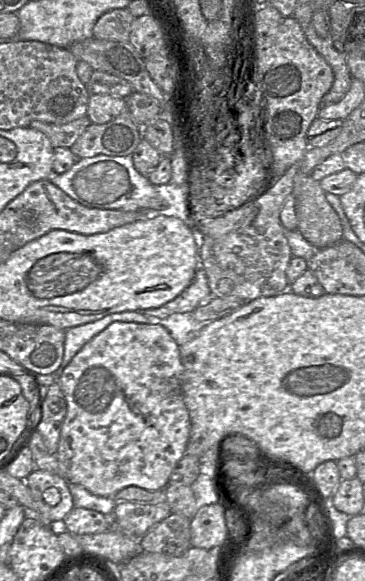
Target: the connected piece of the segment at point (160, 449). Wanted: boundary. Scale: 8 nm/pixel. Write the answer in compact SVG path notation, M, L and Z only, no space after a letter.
M114 322L87 342L72 358L57 380L67 402L67 413L62 423L56 457L65 467L65 479L68 483L79 484L91 493L105 497L114 497L120 490L129 486L137 486L150 491L165 489L170 483L174 468L186 453L191 431L190 415L182 390L183 374L184 365L180 345L162 325Z

